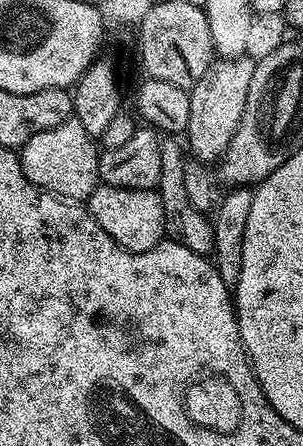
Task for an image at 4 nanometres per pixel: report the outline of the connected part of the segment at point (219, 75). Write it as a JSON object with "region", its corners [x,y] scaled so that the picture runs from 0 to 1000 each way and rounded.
{"region":[[[809,123],[769,132],[726,132],[686,148],[680,168],[627,202],[627,276],[614,291],[614,334],[650,363],[723,363],[785,294],[799,249],[812,249],[812,211],[825,204],[825,177],[838,168],[845,137]]]}

